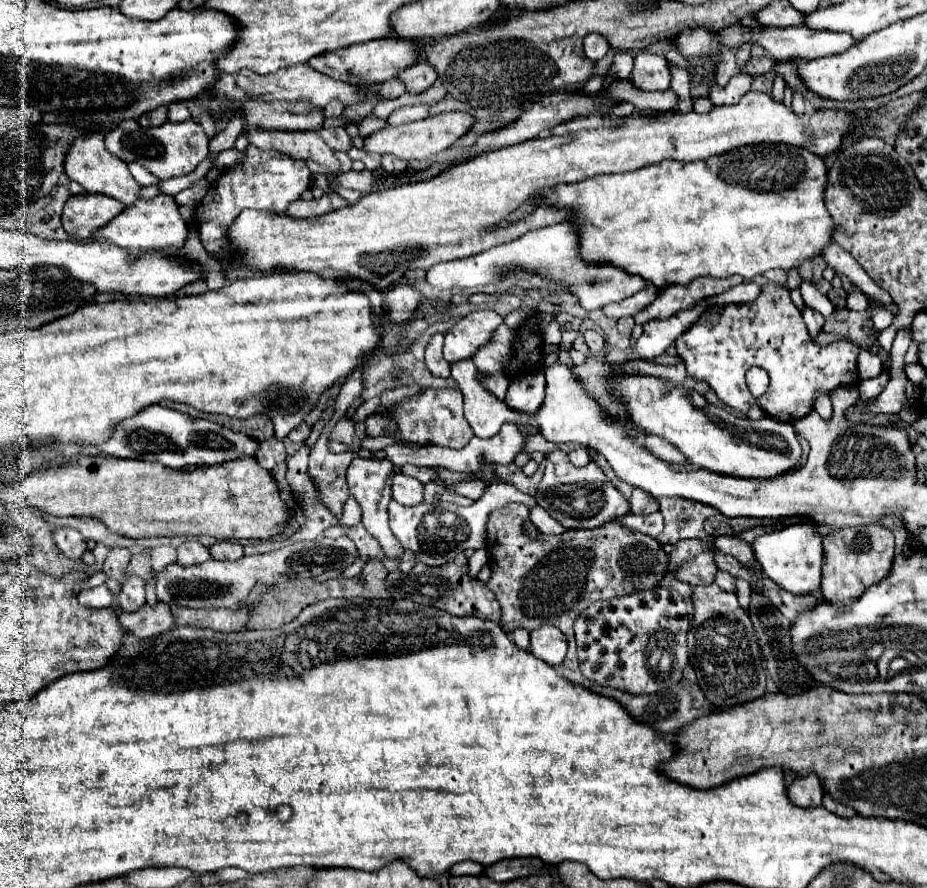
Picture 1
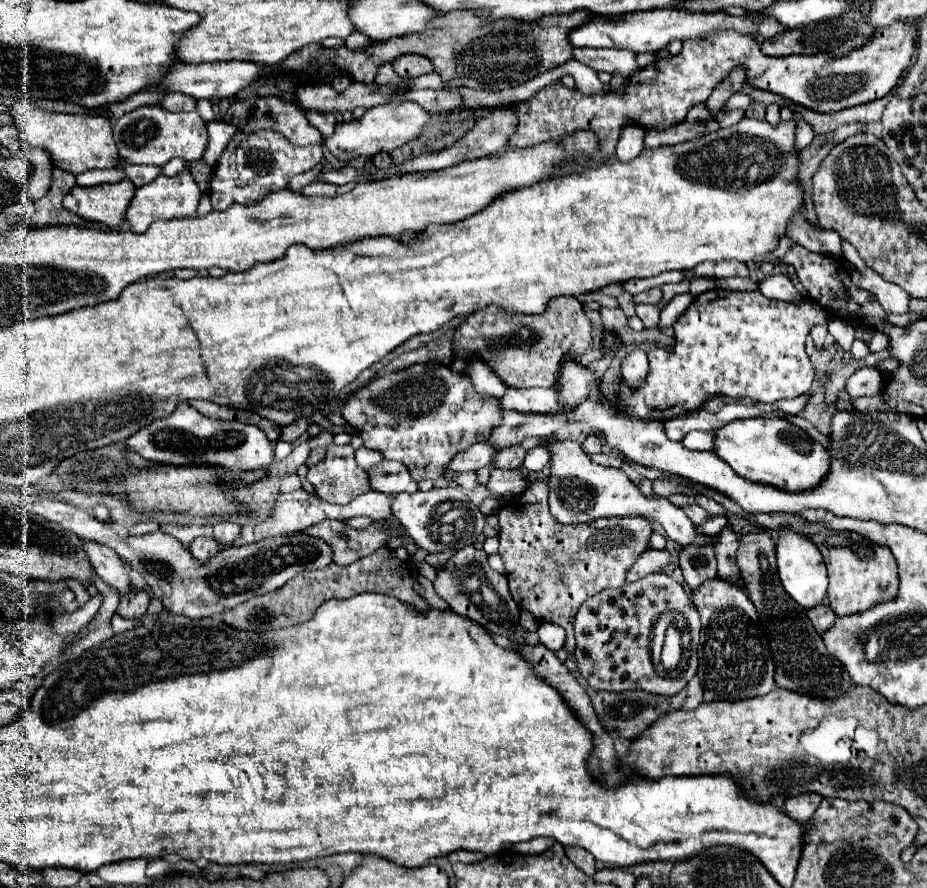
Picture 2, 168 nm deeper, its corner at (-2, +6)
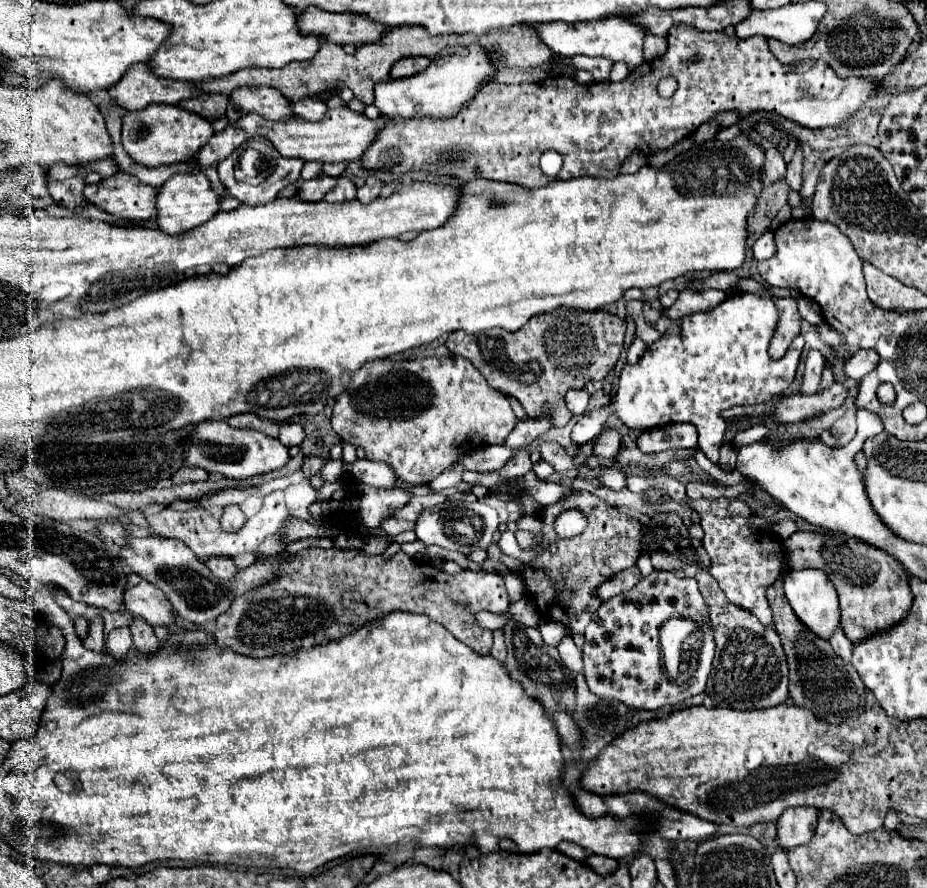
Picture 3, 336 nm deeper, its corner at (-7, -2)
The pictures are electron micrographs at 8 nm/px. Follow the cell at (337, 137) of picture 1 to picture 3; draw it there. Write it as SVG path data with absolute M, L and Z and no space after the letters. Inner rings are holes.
M302 98L298 102L290 102L292 106L292 112L304 120L312 120L312 122L318 122L324 118L328 106L324 102L318 102L314 98Z

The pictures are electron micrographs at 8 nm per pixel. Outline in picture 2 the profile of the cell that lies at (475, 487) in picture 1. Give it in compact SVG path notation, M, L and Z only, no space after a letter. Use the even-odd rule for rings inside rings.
M495 468L491 472L491 478L487 482L487 490L497 494L497 496L503 496L503 494L521 494L523 490L527 490L529 486L529 480L527 476L521 474L521 470L501 470L501 468Z

